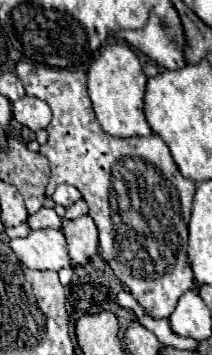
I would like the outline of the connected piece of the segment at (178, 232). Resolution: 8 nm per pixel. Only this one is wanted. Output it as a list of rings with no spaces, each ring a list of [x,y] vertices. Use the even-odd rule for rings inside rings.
[[[18,62],[16,74],[22,80],[26,94],[48,102],[52,108],[52,122],[48,130],[48,142],[40,146],[50,162],[52,174],[46,186],[46,196],[54,192],[58,184],[72,184],[80,190],[90,208],[100,234],[100,254],[110,264],[116,278],[120,278],[144,312],[152,318],[168,318],[176,308],[178,298],[194,288],[194,272],[186,254],[188,248],[188,220],[192,214],[192,196],[196,184],[184,178],[170,154],[170,148],[158,134],[150,138],[112,138],[106,134],[92,110],[92,102],[86,88],[86,74],[70,68],[50,68],[44,64]]]

